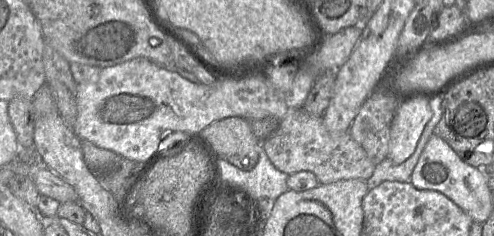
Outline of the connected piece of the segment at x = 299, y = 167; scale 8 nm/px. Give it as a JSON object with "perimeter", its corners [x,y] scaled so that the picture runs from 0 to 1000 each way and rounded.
{"perimeter":[[[613,453],[585,466],[567,504],[555,568],[530,602],[530,627],[551,695],[583,742],[628,725],[648,780],[668,780],[688,763],[745,763],[761,699],[739,636],[704,564],[674,568],[658,538],[652,496],[638,496]]]}

